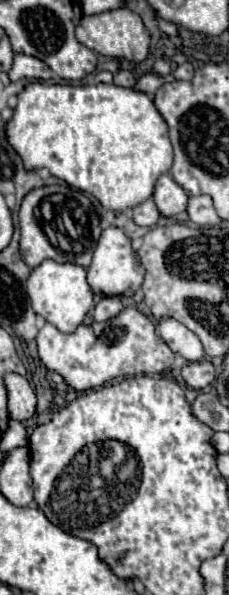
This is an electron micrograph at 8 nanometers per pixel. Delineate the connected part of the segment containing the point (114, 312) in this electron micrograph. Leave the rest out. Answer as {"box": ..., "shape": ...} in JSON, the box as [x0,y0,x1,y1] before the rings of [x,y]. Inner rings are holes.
{"box":[93,297,123,321],"shape":[[[103,297],[97,305],[95,305],[95,311],[93,311],[93,317],[95,321],[109,321],[113,317],[117,317],[121,311],[123,311],[123,303],[119,297]]]}

